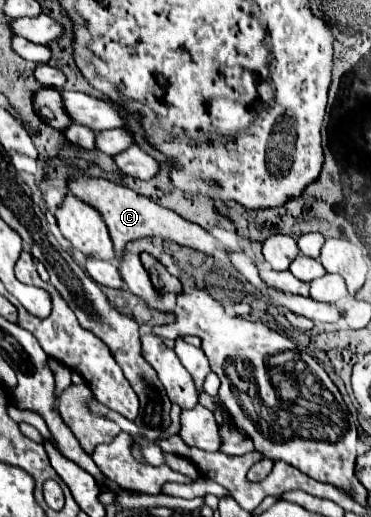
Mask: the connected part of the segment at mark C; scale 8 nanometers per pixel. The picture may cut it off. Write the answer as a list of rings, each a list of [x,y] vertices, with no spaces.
[[[83,177],[83,179],[71,179],[69,189],[71,189],[71,193],[77,199],[93,205],[93,209],[97,209],[101,213],[101,217],[105,217],[105,225],[109,229],[109,237],[111,237],[113,247],[115,247],[117,253],[123,253],[125,245],[129,241],[141,239],[141,237],[151,237],[151,235],[163,237],[163,239],[167,239],[171,243],[177,243],[177,245],[183,245],[183,247],[197,249],[197,251],[201,251],[205,255],[211,255],[211,257],[221,255],[221,251],[225,255],[229,253],[229,249],[223,243],[219,243],[215,237],[211,237],[199,225],[185,221],[177,213],[173,213],[173,211],[169,211],[169,209],[153,203],[151,199],[147,199],[143,195],[137,195],[135,191],[131,191],[131,189],[123,187],[123,185],[117,185],[117,183],[107,181],[107,179]]]

